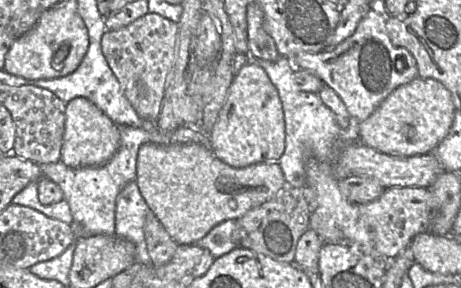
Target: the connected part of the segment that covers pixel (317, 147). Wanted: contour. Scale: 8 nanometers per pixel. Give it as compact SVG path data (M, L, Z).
M238 54L235 58L234 74L244 65L254 61L261 66L271 82L278 90L282 103L285 120L285 150L278 164L284 174L287 187L303 188L306 185L306 162L313 158L321 164L330 164L333 174L338 180L348 177L348 173L337 164L341 147L349 142L355 141L357 134L353 129L343 130L337 123L335 114L321 101L316 93L301 91L295 82L296 67L292 60L280 56L277 61L270 62L257 58L251 58L249 54Z

